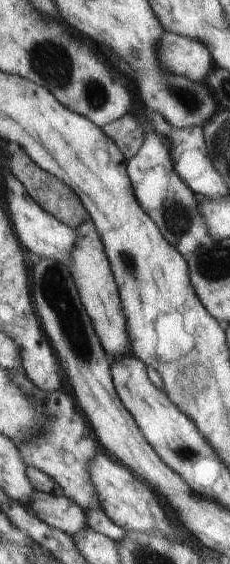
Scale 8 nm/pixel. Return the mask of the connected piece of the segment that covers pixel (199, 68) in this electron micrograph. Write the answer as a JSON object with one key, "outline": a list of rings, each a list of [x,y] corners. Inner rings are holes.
{"outline":[[[170,31],[164,33],[159,57],[164,70],[204,83],[214,68],[211,48],[199,40]]]}

